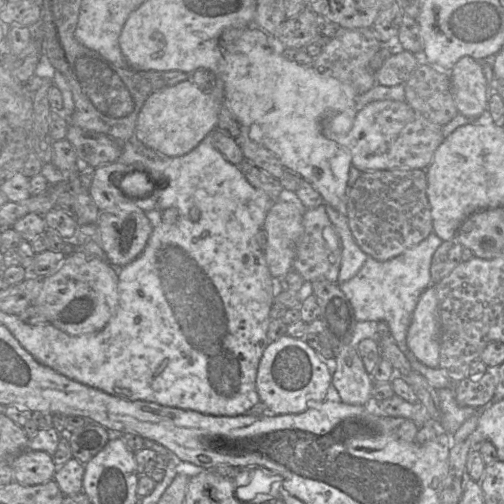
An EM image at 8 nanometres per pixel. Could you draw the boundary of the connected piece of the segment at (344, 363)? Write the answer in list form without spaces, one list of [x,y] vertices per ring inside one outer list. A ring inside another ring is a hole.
[[[348,345],[344,347],[336,356],[336,370],[332,374],[332,385],[338,391],[340,400],[346,404],[366,406],[366,403],[372,397],[372,384],[372,376],[366,371],[356,346]]]

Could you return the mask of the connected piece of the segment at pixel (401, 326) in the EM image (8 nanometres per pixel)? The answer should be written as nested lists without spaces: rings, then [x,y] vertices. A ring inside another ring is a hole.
[[[432,232],[426,239],[386,261],[367,257],[359,271],[339,285],[354,310],[357,322],[383,321],[402,352],[408,352],[406,334],[422,292],[431,284],[432,256],[443,241]]]

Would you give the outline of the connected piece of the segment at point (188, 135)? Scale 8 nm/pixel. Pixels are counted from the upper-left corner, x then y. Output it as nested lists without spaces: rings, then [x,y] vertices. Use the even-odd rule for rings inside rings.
[[[192,75],[185,81],[153,91],[144,102],[136,123],[135,136],[146,147],[169,156],[183,156],[197,147],[214,129],[217,128],[218,115],[224,101],[224,88],[205,93],[192,81]]]

